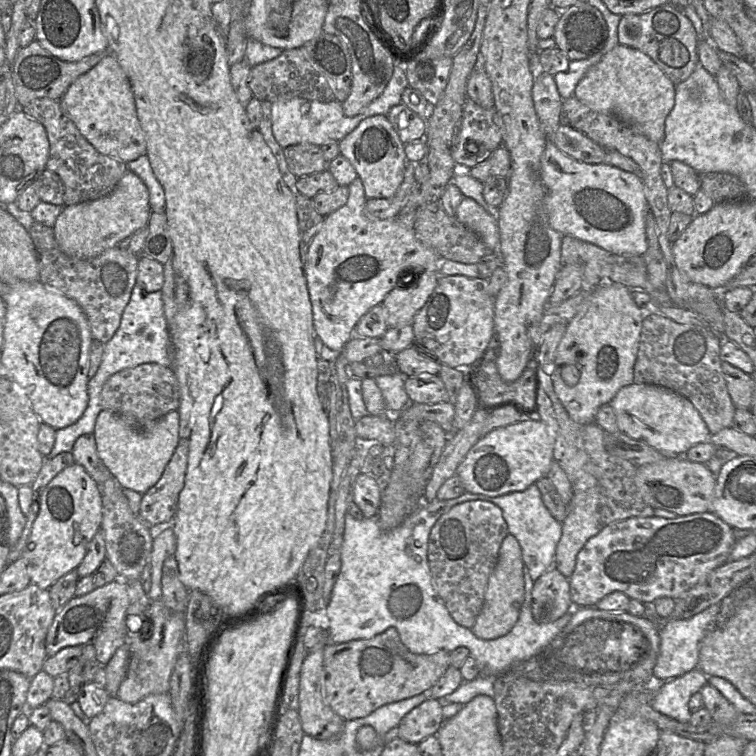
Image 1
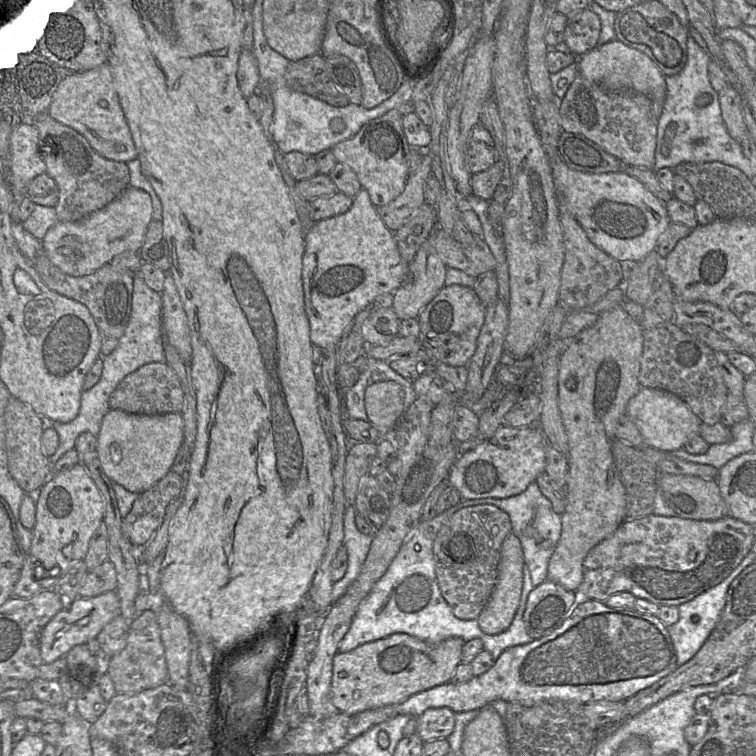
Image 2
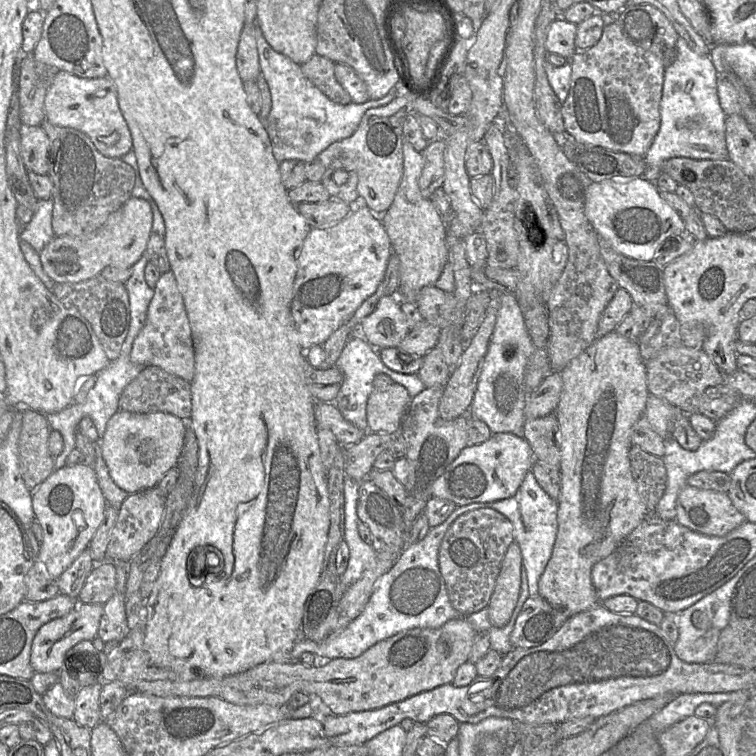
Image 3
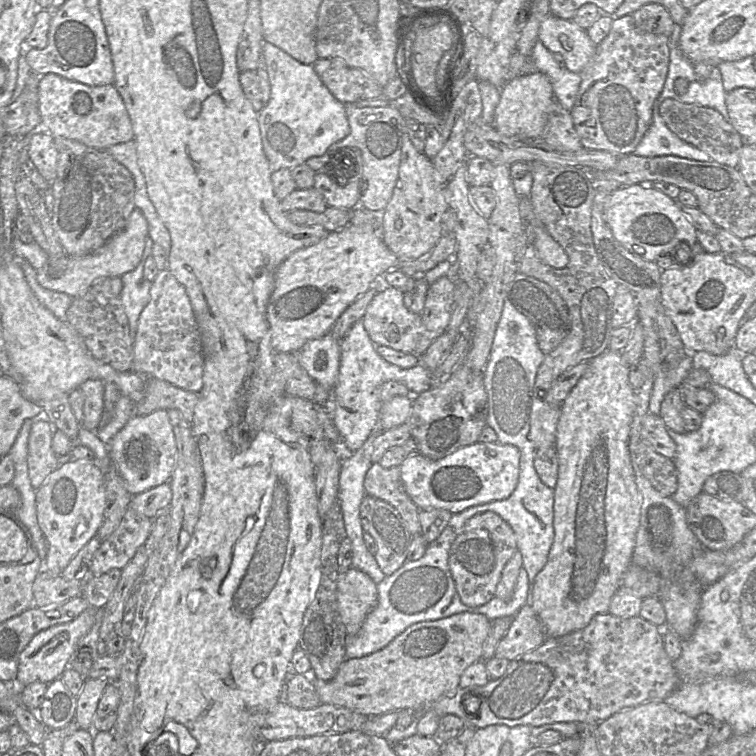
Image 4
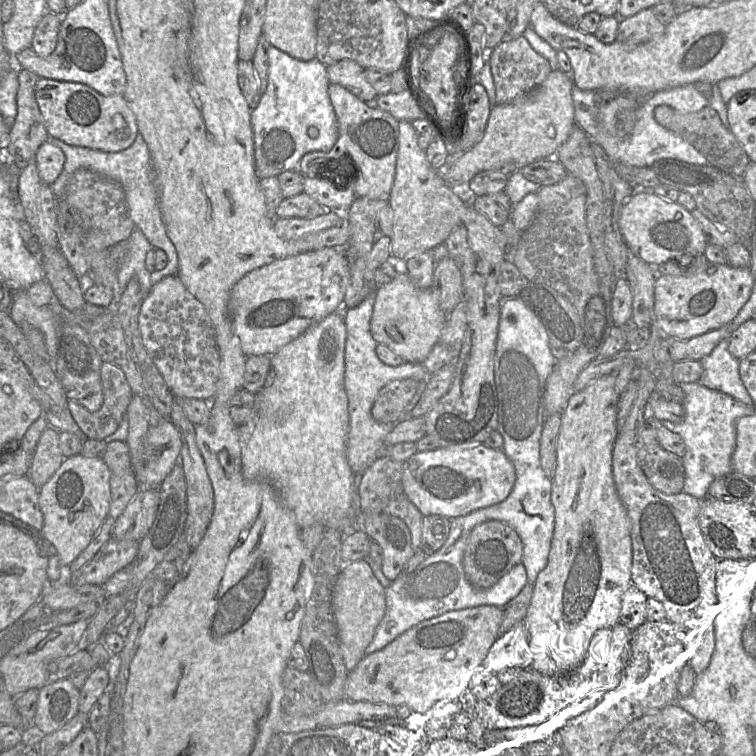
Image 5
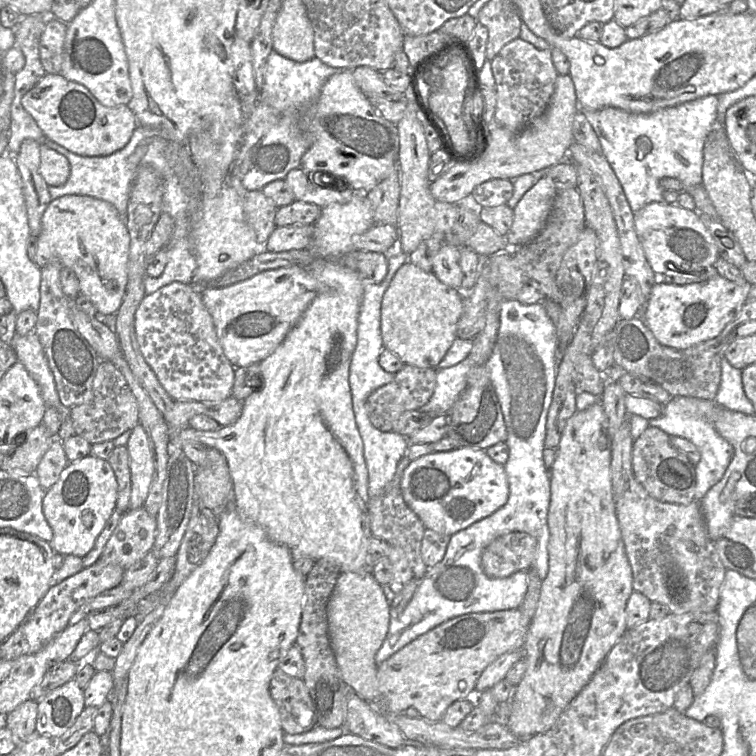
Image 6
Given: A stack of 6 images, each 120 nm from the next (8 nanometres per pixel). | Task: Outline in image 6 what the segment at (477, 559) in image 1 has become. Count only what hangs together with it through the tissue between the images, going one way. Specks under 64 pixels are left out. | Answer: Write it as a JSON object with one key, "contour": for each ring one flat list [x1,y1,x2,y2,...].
{"contour":[[509,532,493,540,483,551,481,565,489,578,505,578,532,568,537,540,525,532]]}

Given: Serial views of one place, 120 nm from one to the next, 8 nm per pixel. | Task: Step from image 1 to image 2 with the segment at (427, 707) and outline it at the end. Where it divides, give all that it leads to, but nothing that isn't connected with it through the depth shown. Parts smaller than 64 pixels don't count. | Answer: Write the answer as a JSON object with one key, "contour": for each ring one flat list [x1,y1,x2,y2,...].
{"contour":[[430,708,416,718,416,732,425,742,447,739,455,726,455,713,447,708]]}

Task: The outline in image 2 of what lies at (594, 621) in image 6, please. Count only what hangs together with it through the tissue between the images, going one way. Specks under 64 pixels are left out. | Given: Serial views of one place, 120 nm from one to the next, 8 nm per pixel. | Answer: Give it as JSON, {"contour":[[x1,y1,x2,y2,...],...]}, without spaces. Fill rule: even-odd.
{"contour":[[622,305,609,309,603,312,597,321,586,328,579,334,577,334,572,340,567,341,564,344,564,351,559,357,559,374,558,374,558,402,559,410,562,415,563,424,567,433,568,443,569,443,569,453,568,453,568,475,566,489,566,509,561,515,562,520,562,531,560,539,557,546,550,558,548,565,548,580,559,584,563,588,576,592,583,580,583,562,585,560,588,552,599,544,601,541,612,535,618,527,626,520,626,508,627,508,627,494,625,487,620,479,617,472,614,457,612,454,611,446,614,440,615,426,619,417,626,414,627,404,632,397,634,397,639,390,642,388,638,375,640,372,641,356,643,352,643,338,644,330,639,322,635,321,623,308],[569,376,574,376,577,380,577,389,575,391,570,391,565,386,565,381]]}

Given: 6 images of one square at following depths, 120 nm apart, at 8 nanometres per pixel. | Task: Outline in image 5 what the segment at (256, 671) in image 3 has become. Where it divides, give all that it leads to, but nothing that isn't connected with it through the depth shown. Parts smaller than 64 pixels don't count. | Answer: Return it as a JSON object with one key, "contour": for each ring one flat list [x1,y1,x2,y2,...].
{"contour":[[482,606,449,612,415,625,383,649,364,656,352,671,347,672,345,699,374,708,393,709,399,713,414,712,417,716,430,717,438,702,458,699,467,689,472,676,483,668,491,648,501,636,503,619,503,608]]}

